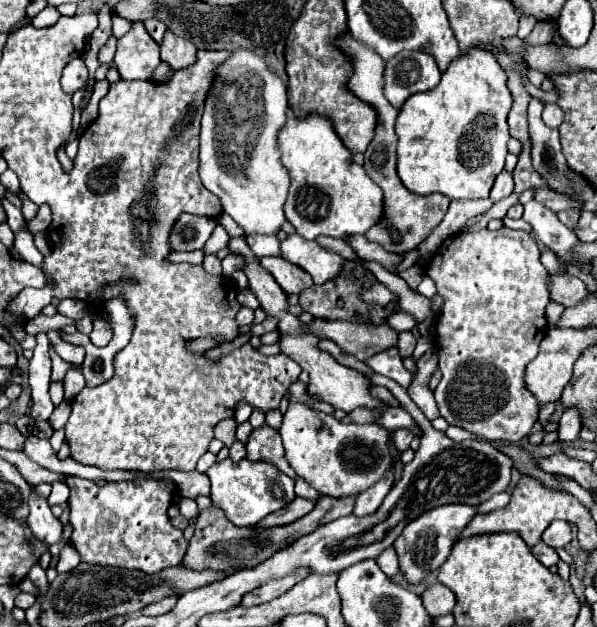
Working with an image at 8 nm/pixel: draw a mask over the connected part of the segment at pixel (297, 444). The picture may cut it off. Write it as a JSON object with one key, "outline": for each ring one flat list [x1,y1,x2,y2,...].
{"outline":[[306,403,288,405,280,427,280,437,290,467,322,495,344,497,366,491,370,483,376,483,390,467,388,431,384,427,343,423,333,415,312,409]]}

